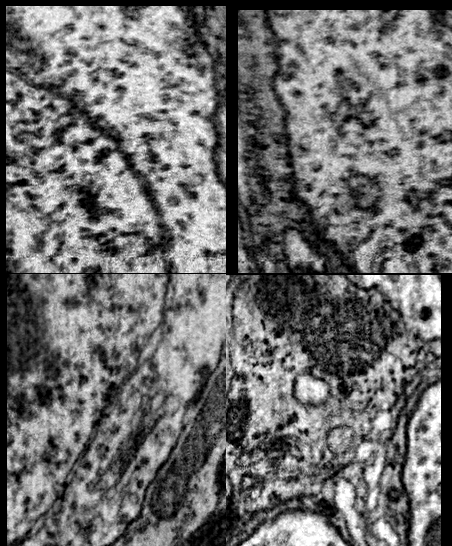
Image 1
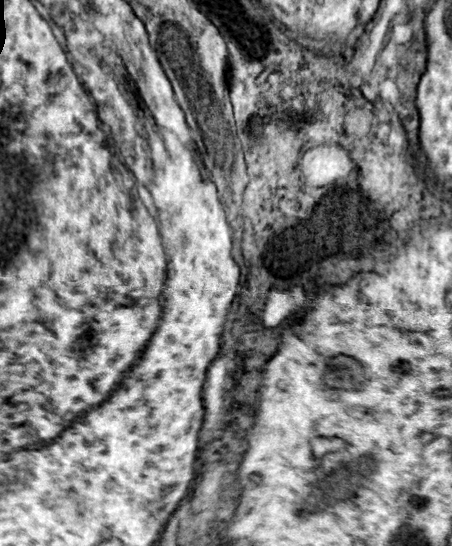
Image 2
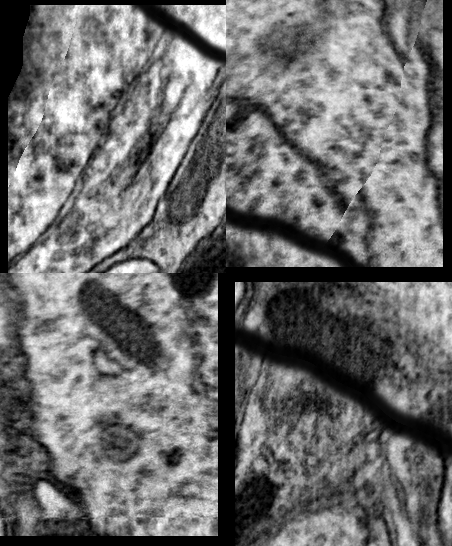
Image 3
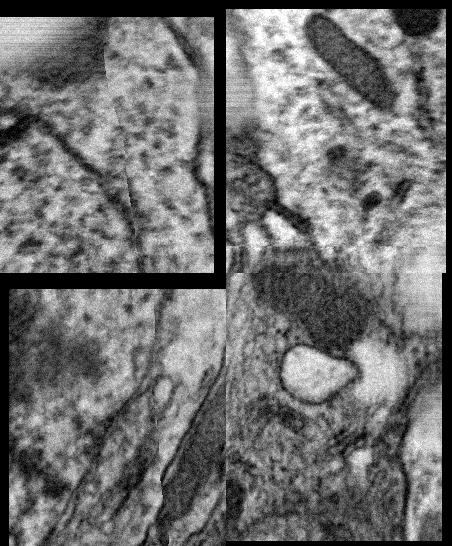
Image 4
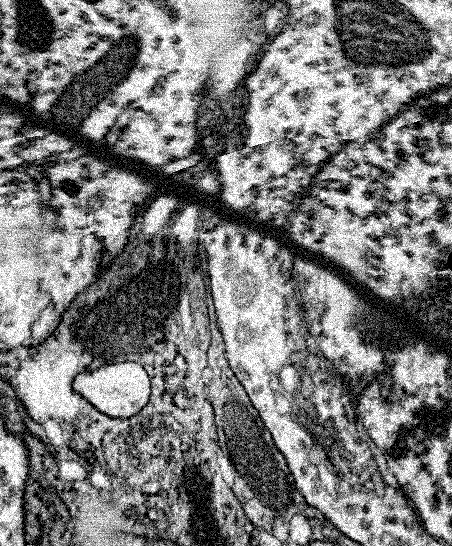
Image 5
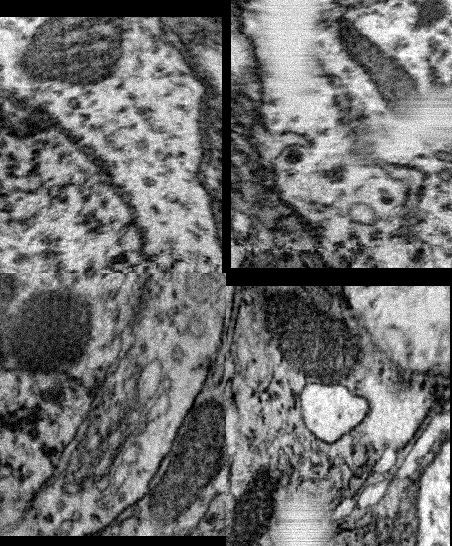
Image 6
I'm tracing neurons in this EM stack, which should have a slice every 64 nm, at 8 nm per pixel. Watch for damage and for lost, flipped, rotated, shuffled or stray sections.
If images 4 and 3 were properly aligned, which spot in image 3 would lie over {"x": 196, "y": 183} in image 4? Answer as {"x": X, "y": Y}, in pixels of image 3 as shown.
{"x": 426, "y": 175}

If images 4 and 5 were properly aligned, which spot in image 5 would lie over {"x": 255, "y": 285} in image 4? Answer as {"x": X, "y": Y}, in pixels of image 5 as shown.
{"x": 175, "y": 300}

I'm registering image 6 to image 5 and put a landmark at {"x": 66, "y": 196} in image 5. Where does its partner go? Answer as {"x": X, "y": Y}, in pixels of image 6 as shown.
{"x": 389, "y": 208}

